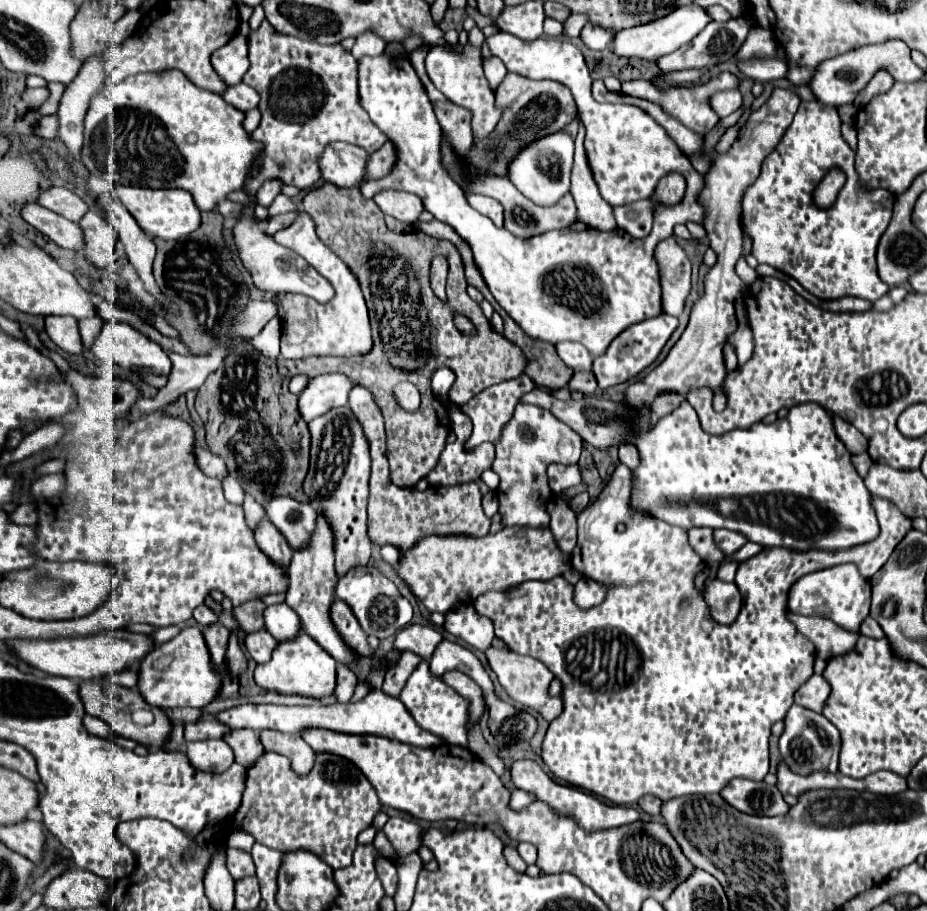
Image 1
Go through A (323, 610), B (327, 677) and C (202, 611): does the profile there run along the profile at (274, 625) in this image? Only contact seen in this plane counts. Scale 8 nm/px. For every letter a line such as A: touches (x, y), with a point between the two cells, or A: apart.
A: touches (295, 613)
B: touches (290, 637)
C: apart

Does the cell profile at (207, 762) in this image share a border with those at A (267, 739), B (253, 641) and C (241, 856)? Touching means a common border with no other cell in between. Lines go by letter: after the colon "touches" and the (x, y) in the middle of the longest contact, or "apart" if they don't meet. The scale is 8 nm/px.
A: apart
B: apart
C: apart

